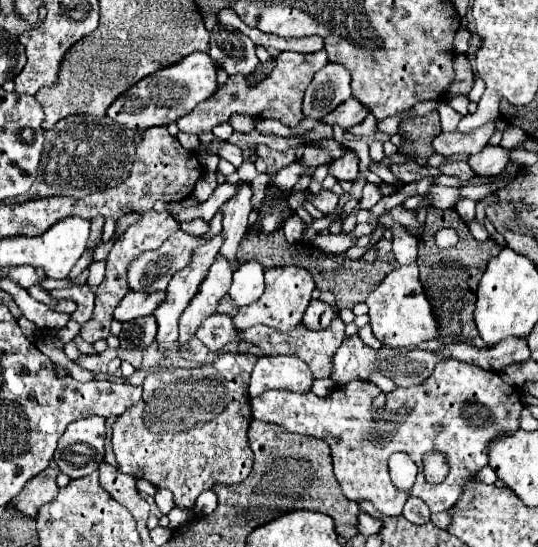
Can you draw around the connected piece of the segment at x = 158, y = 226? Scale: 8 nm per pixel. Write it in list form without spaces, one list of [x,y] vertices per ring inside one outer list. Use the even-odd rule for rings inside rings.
[[[149,210],[147,214],[141,216],[139,222],[135,222],[133,226],[129,226],[125,230],[125,234],[119,238],[119,242],[115,242],[115,246],[111,248],[111,252],[107,254],[107,270],[105,270],[105,278],[99,284],[97,292],[95,292],[95,310],[89,322],[85,322],[81,326],[81,338],[85,342],[97,342],[101,338],[109,336],[109,328],[111,328],[111,310],[115,310],[115,306],[121,302],[121,298],[129,292],[127,290],[127,266],[131,262],[131,258],[137,258],[139,254],[147,252],[147,250],[155,250],[159,248],[169,236],[173,236],[179,230],[179,222],[175,222],[175,218],[169,212],[155,212]]]

